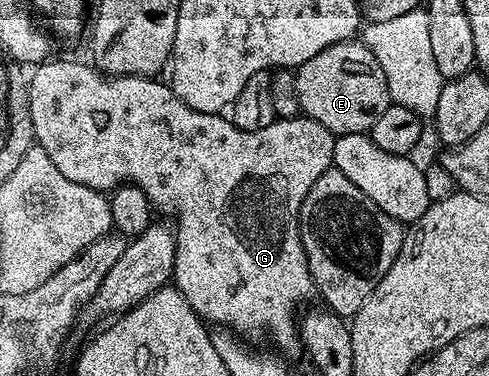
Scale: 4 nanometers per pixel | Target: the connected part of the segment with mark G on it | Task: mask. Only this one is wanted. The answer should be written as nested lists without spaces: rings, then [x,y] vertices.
[[[56,59],[45,61],[35,68],[36,71],[27,80],[28,108],[32,118],[32,133],[35,142],[46,151],[46,156],[54,161],[59,172],[71,181],[80,185],[89,186],[90,189],[103,193],[111,193],[117,187],[131,185],[142,189],[146,197],[152,202],[153,208],[164,215],[173,215],[176,218],[174,230],[176,233],[176,252],[174,253],[174,269],[172,279],[177,291],[186,297],[190,309],[204,320],[205,324],[213,325],[220,329],[231,329],[236,333],[242,331],[265,331],[278,346],[284,351],[292,351],[301,346],[298,330],[298,311],[296,306],[307,301],[314,295],[314,284],[308,263],[304,259],[304,250],[300,240],[300,210],[302,201],[306,201],[306,193],[310,193],[310,185],[322,177],[332,167],[334,145],[337,136],[332,134],[326,125],[307,117],[295,119],[277,119],[276,122],[266,125],[266,129],[243,131],[232,124],[231,118],[217,113],[198,113],[190,109],[175,95],[167,82],[147,75],[105,75],[95,66],[87,67],[84,63],[75,63],[72,59]]]

